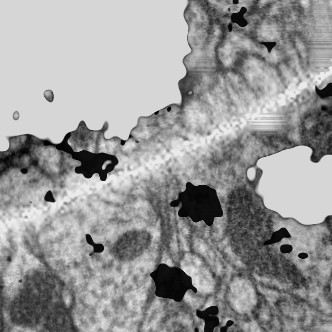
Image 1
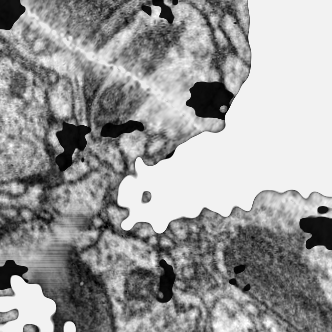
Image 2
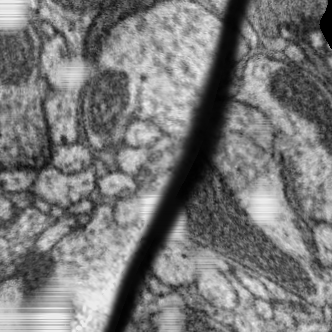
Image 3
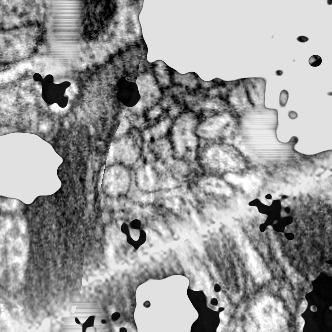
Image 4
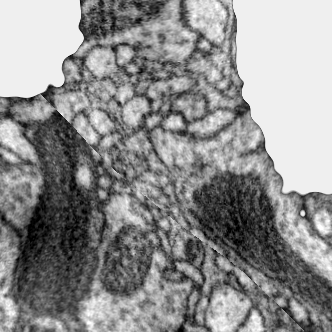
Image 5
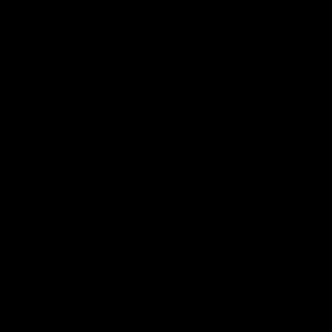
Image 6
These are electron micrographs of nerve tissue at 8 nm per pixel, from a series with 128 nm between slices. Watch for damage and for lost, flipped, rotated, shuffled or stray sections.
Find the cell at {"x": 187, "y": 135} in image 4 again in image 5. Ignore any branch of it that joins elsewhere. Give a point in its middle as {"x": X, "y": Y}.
{"x": 134, "y": 113}

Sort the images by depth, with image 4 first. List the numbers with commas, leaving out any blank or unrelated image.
4, 5, 2, 3, 1

